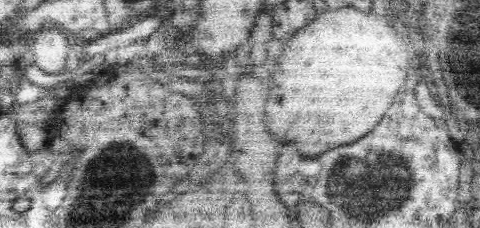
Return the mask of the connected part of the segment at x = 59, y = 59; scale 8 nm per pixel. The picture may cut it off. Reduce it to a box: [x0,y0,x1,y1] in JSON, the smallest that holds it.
[31,29,76,73]

